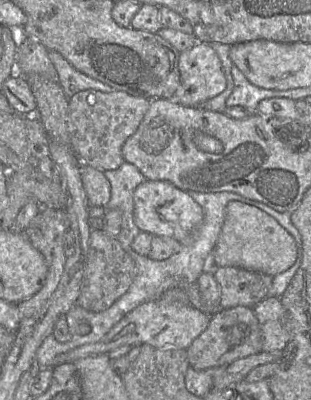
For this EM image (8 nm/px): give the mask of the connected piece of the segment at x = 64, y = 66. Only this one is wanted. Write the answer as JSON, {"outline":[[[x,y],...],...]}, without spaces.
{"outline":[[[49,51],[49,56],[57,71],[58,82],[68,99],[76,93],[88,89],[94,89],[104,93],[114,91],[111,86],[77,70],[59,52]]]}

